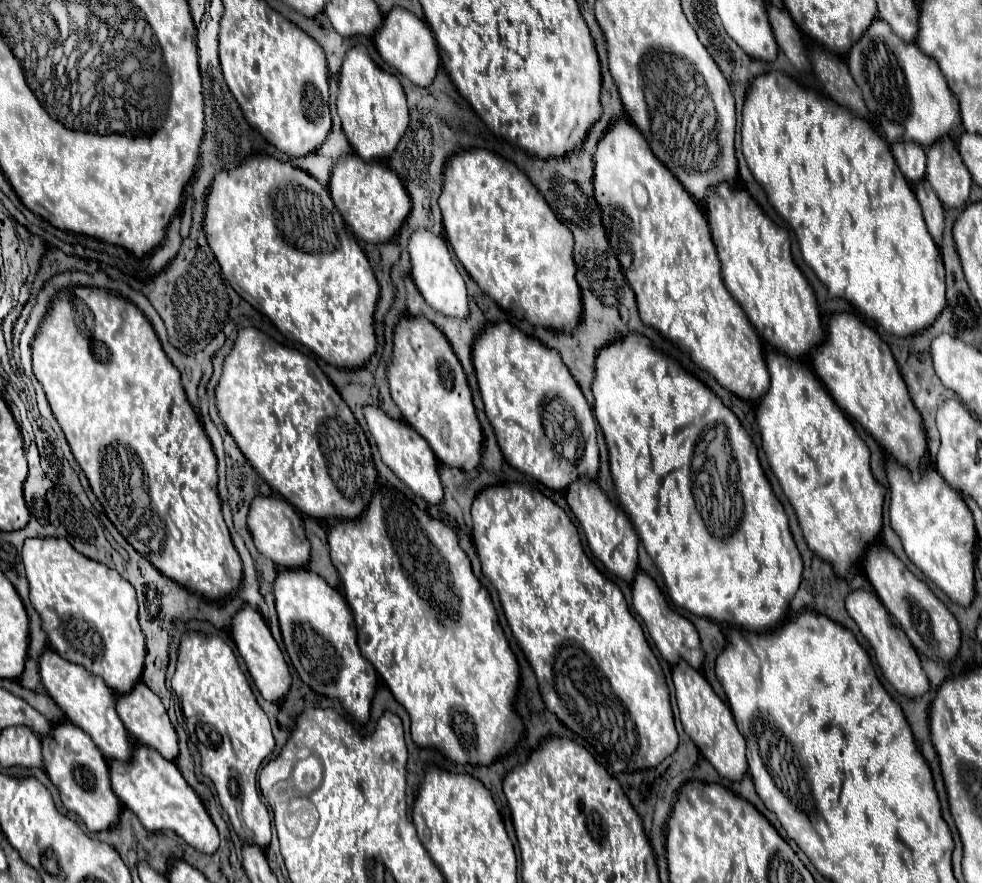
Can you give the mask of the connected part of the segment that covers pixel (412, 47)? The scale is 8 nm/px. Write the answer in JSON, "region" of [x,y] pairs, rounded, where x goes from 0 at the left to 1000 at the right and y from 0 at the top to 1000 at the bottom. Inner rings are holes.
{"region":[[[402,7],[390,23],[390,29],[384,34],[382,41],[382,52],[388,61],[388,66],[400,75],[402,79],[406,79],[412,88],[416,88],[421,95],[435,100],[447,77],[447,59],[445,59],[445,48],[441,43],[441,36],[437,34],[437,29],[427,23],[421,14]]]}

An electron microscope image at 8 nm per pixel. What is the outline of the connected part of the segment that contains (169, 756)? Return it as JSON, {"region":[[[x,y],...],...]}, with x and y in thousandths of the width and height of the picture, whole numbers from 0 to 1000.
{"region":[[[142,772],[131,786],[119,790],[119,809],[125,815],[131,831],[137,838],[142,838],[146,845],[158,847],[168,861],[178,861],[182,856],[182,836],[180,836],[180,829],[170,811],[170,804],[164,797],[162,788],[156,786],[146,772]]]}

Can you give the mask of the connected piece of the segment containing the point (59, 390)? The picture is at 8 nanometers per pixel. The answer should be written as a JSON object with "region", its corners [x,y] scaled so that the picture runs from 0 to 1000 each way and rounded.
{"region":[[[72,326],[70,331],[62,331],[62,335],[52,344],[50,358],[46,358],[46,367],[42,367],[42,376],[38,378],[38,385],[34,385],[34,421],[38,430],[44,435],[44,442],[48,446],[50,460],[62,480],[62,487],[72,505],[72,512],[87,535],[91,550],[95,553],[97,562],[107,575],[107,582],[117,593],[121,605],[144,627],[148,630],[166,652],[180,659],[182,664],[190,666],[192,670],[199,670],[211,680],[227,680],[231,677],[243,661],[245,661],[245,632],[235,614],[233,600],[227,591],[225,582],[225,566],[221,559],[221,519],[217,512],[217,505],[197,464],[192,458],[188,442],[184,437],[184,428],[180,417],[174,412],[170,401],[166,399],[156,371],[152,371],[152,362],[137,351],[137,344],[133,347],[127,337],[119,337],[119,333],[113,333],[109,328],[95,328],[95,326]]]}

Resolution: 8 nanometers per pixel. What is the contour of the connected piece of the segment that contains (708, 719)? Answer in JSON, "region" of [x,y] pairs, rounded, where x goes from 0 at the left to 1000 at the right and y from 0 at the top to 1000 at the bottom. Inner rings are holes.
{"region":[[[691,750],[685,757],[685,775],[687,775],[687,788],[691,800],[691,813],[696,818],[696,824],[700,834],[708,840],[712,852],[726,865],[726,870],[740,883],[755,883],[761,874],[761,858],[759,858],[759,838],[753,831],[746,809],[740,797],[726,784],[722,772],[714,761],[700,754],[698,750]]]}

